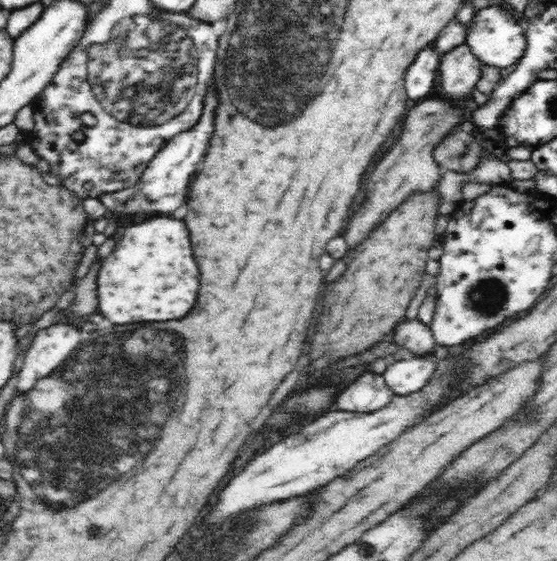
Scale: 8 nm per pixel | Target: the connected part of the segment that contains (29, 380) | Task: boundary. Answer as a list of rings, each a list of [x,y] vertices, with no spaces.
[[[59,323],[38,331],[18,373],[17,393],[26,394],[39,379],[51,376],[79,345],[83,339],[81,333],[76,326]]]

